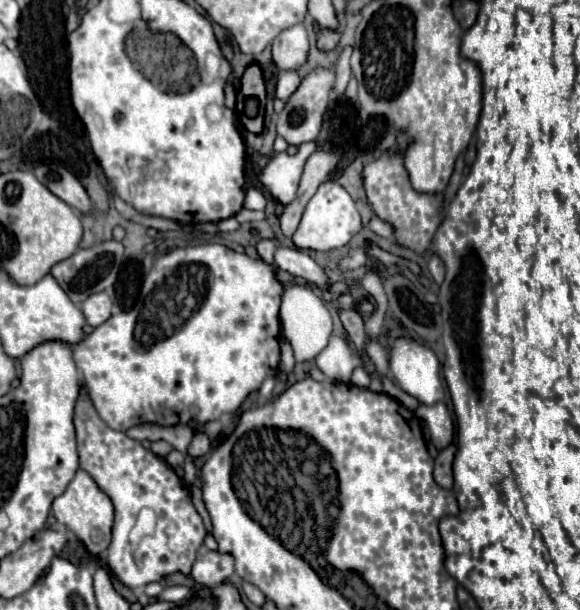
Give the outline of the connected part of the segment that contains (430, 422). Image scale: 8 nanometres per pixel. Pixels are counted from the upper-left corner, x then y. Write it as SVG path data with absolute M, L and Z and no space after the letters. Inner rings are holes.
M438 402L436 406L420 404L416 408L416 416L426 422L432 444L438 450L444 450L452 442L452 438L454 438L454 420L452 420L452 414L450 414L450 410L444 402Z

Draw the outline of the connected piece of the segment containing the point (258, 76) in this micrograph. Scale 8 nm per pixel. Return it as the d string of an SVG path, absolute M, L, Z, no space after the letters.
M256 64L248 66L244 76L241 77L241 85L238 96L242 98L256 98L260 102L260 108L266 102L266 90L264 90L264 80L262 80L262 72Z

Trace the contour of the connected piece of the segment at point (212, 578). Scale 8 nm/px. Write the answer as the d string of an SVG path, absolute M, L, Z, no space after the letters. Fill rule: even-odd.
M206 552L202 558L198 558L192 566L192 578L200 586L218 586L224 580L228 580L234 572L234 560L230 554L220 552Z

